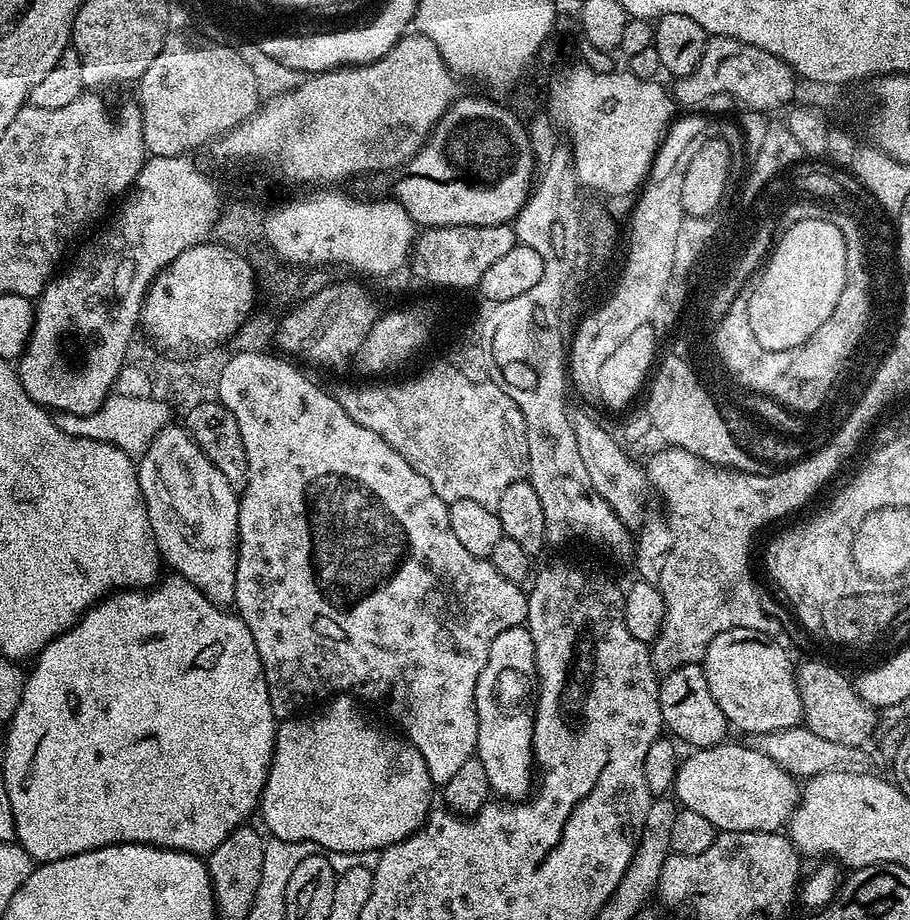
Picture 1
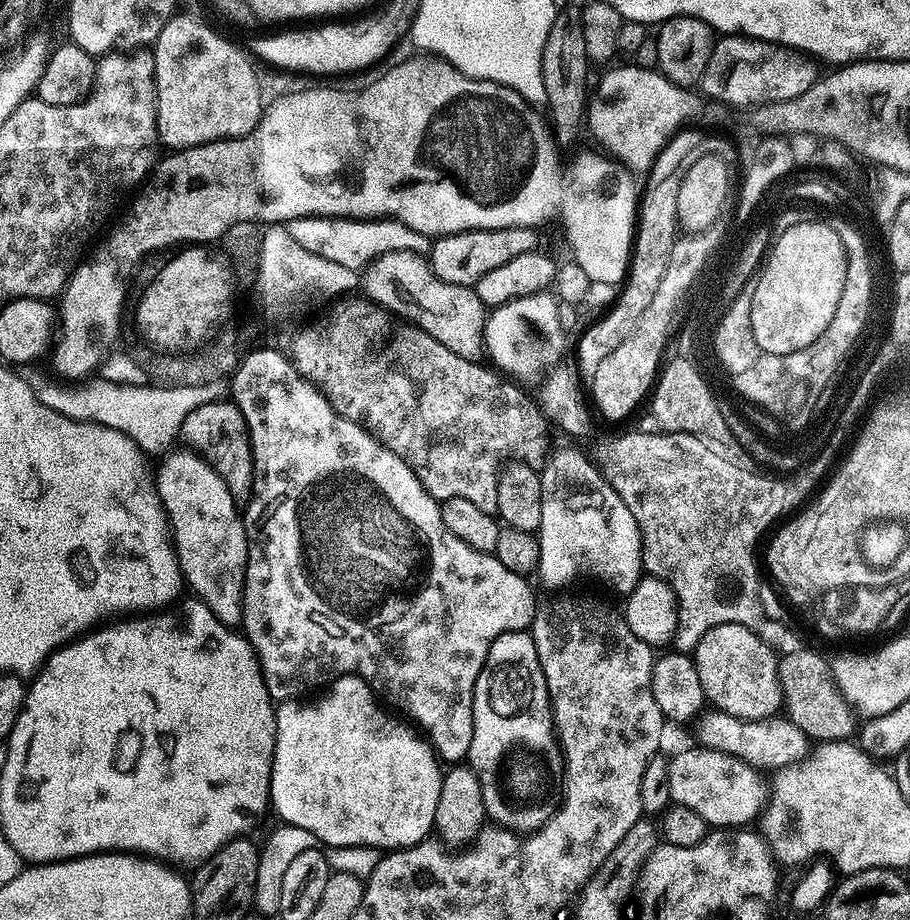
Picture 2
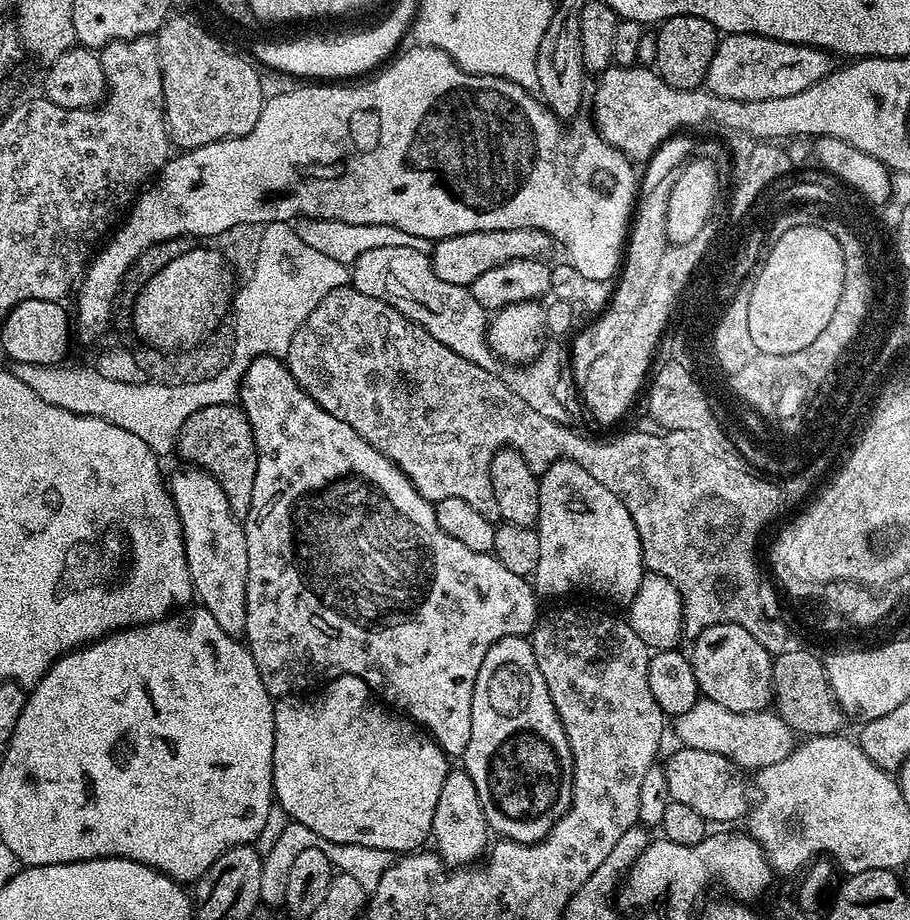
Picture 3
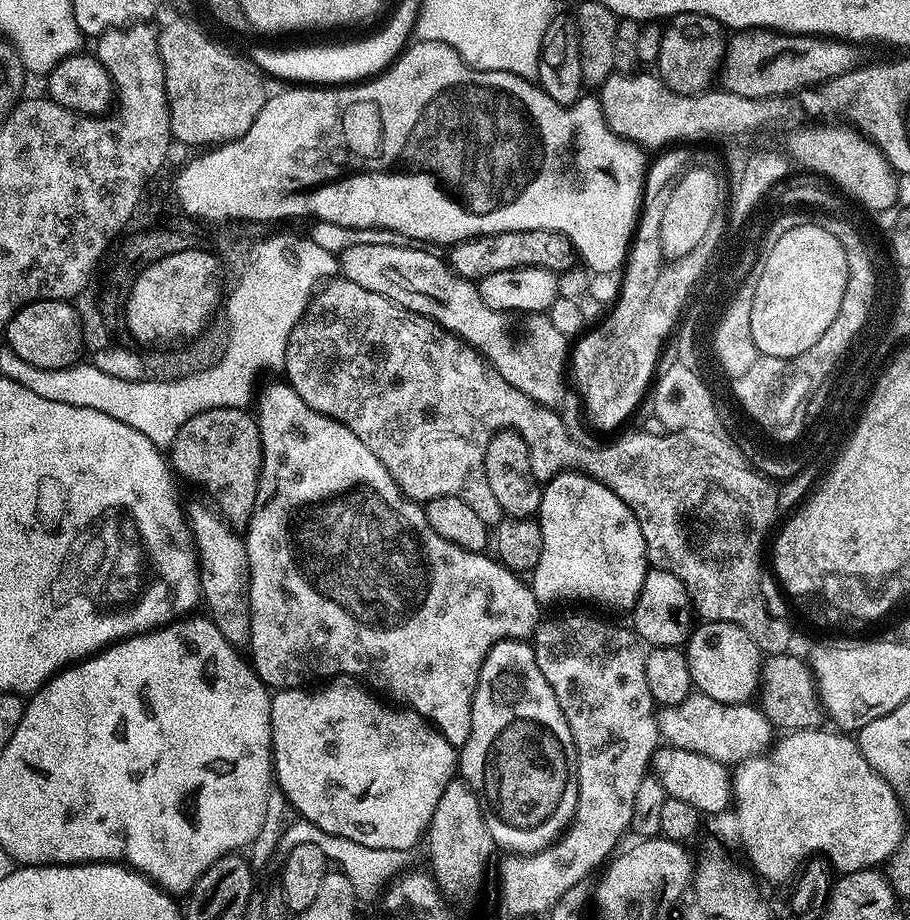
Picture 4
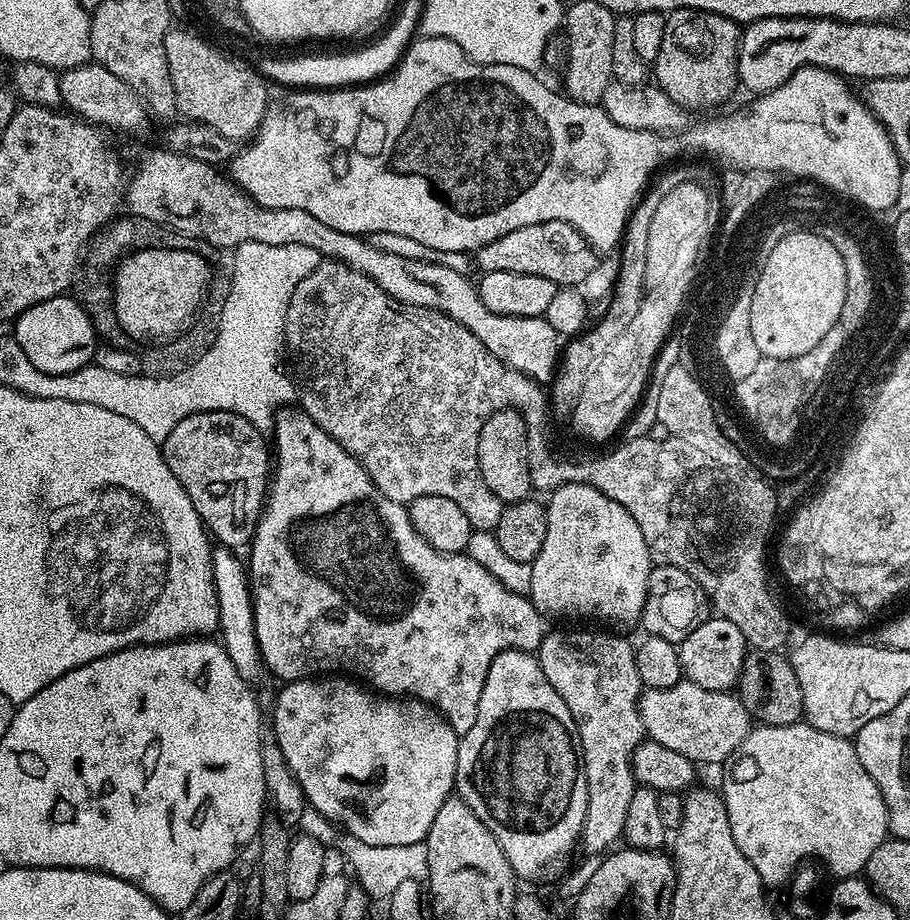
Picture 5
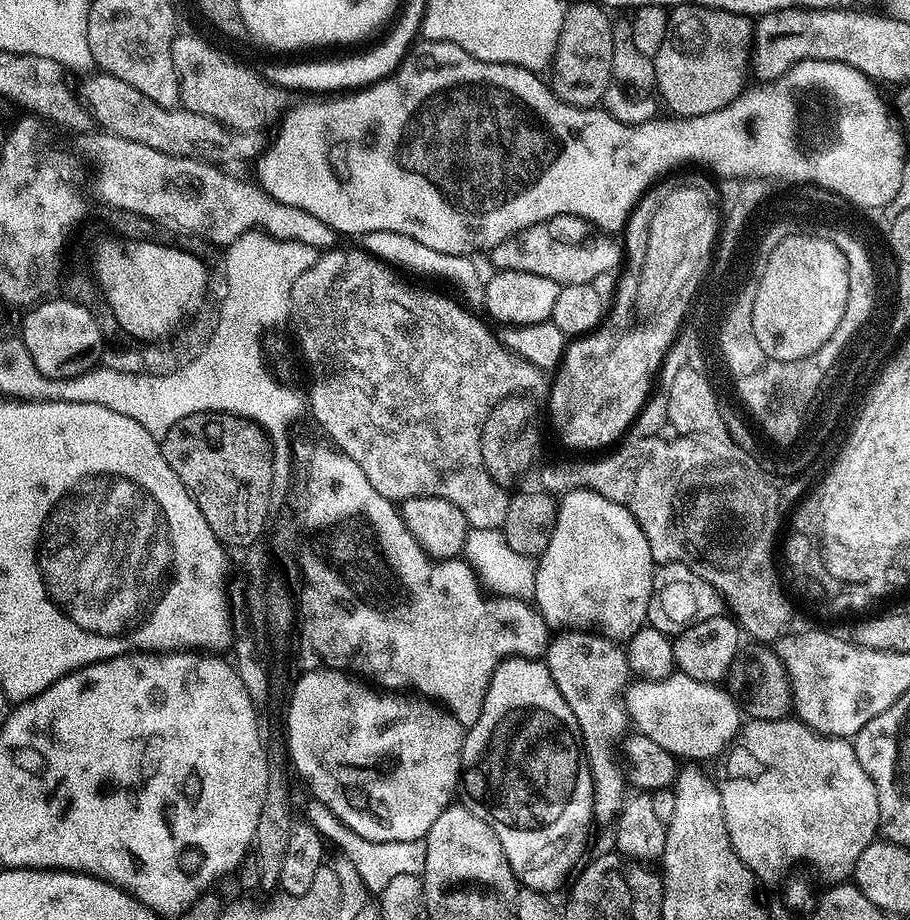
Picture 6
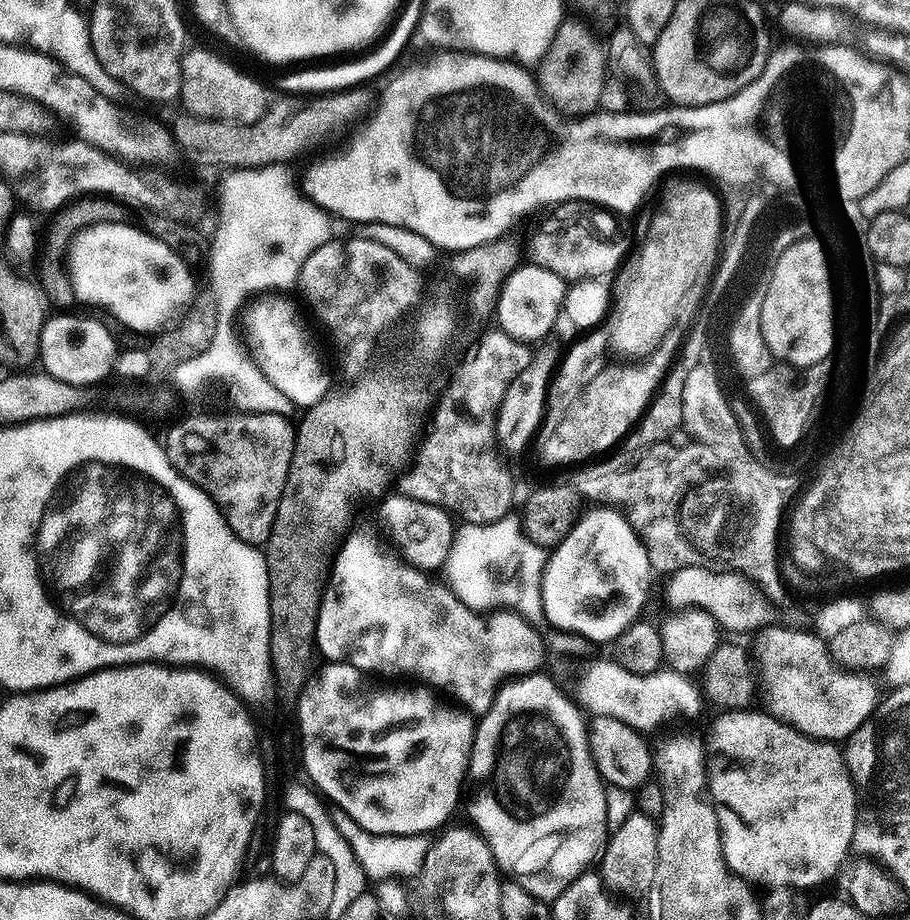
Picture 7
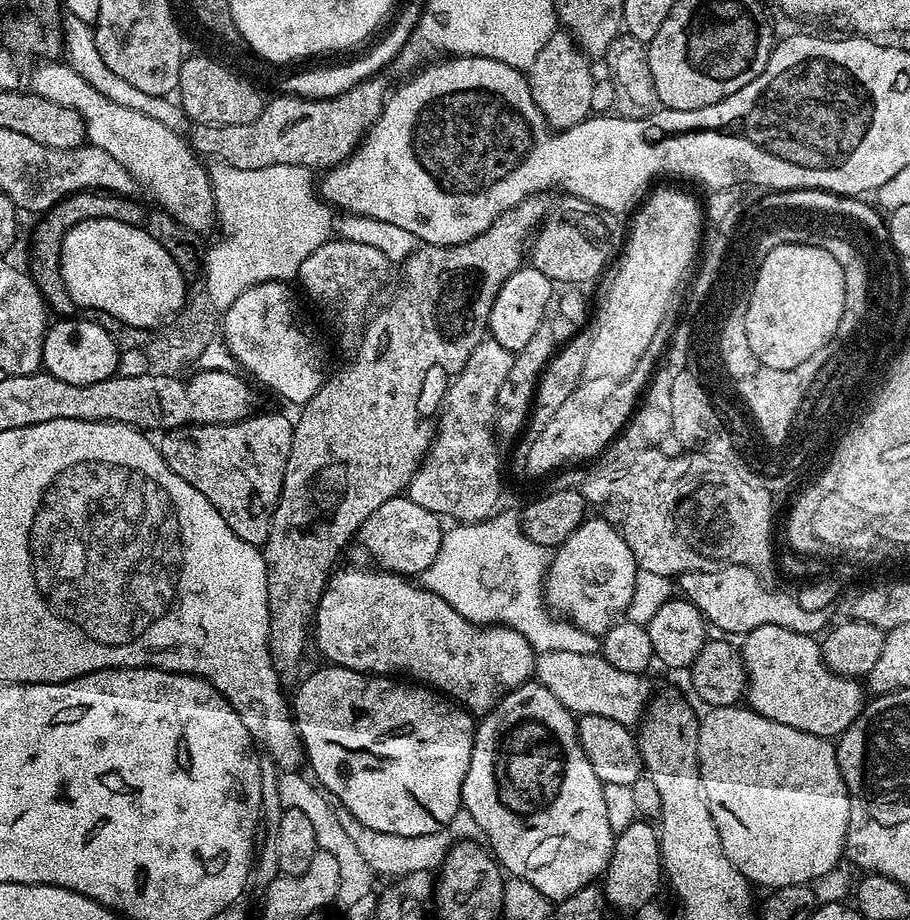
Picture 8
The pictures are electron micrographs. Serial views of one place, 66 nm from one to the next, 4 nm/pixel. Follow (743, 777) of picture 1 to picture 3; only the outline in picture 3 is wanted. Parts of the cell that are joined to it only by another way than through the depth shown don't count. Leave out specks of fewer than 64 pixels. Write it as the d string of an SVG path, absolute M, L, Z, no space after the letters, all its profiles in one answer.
M683 746L662 764L666 782L670 782L673 800L686 802L693 810L702 814L705 822L712 820L736 820L745 815L750 808L750 792L744 789L744 780L735 764L722 754L710 754L706 750L694 750Z

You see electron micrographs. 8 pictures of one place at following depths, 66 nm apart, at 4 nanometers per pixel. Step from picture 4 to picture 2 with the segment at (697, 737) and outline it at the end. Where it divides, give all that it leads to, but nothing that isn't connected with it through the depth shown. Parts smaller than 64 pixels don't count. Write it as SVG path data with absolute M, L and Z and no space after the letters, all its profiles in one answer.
M712 710L707 716L700 726L699 743L705 748L742 758L758 770L788 768L791 764L799 764L809 755L807 734L798 730L798 726L794 726L794 722L783 715L771 716L769 720L739 720L725 712Z

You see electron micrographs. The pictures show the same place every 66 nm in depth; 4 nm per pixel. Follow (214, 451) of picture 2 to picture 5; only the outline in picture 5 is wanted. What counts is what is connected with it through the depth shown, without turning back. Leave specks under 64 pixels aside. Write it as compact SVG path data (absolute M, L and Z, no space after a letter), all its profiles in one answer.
M199 412L198 414L190 414L186 418L182 418L182 422L178 422L178 426L174 426L174 430L170 430L170 434L162 441L162 451L164 453L164 461L166 466L170 466L170 470L174 474L174 478L178 478L178 482L186 490L186 494L190 498L190 502L194 502L194 510L198 510L200 521L203 522L209 533L223 547L231 550L239 550L238 548L251 545L252 536L256 532L256 527L260 521L260 513L264 510L266 497L270 487L270 444L266 441L265 433L255 428L246 418L242 418L233 412Z

